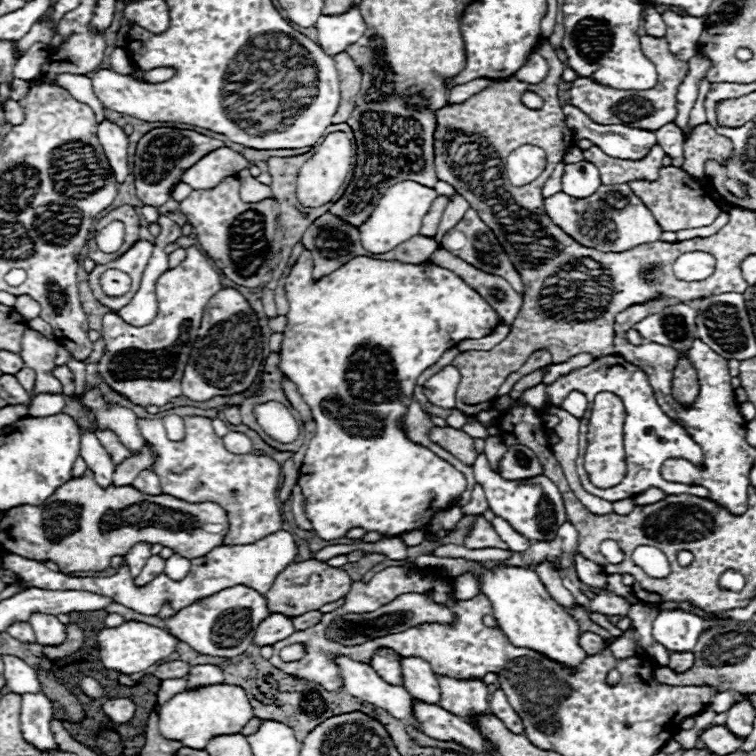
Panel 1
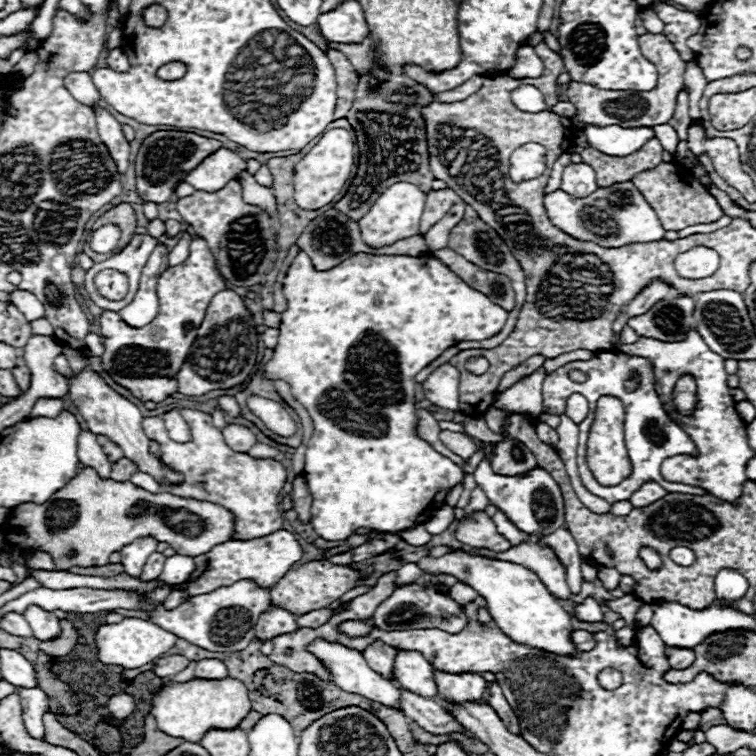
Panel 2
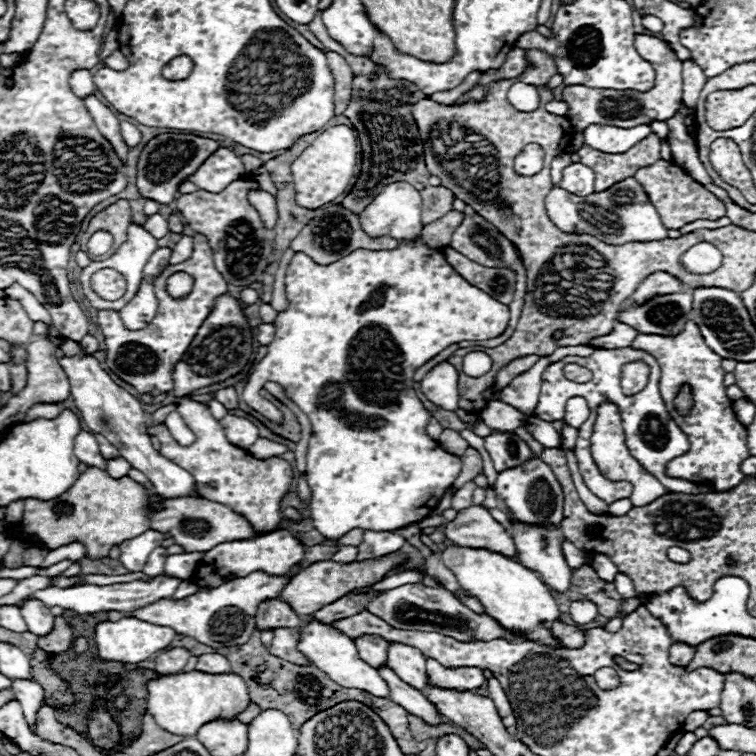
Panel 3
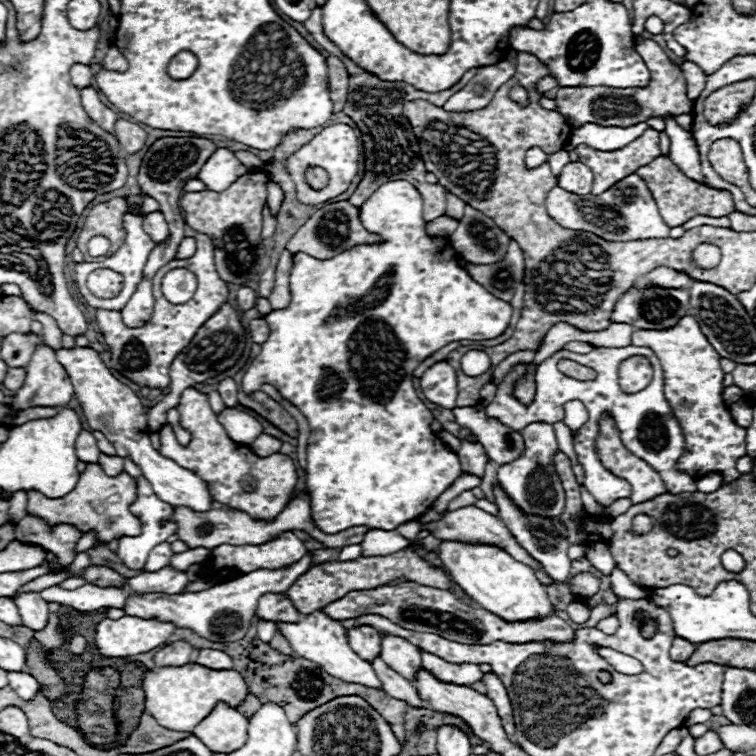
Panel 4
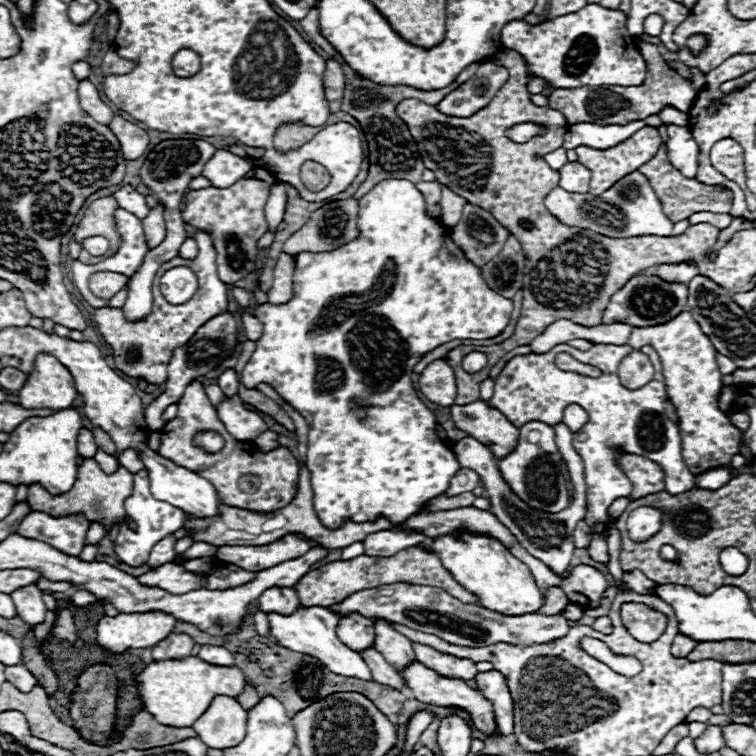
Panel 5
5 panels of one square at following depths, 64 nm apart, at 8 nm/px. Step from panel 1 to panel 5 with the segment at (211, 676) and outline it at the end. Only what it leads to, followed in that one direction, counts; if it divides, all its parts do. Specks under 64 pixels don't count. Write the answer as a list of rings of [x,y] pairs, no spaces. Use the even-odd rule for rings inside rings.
[[[204,644],[198,652],[198,656],[210,664],[234,664],[234,656],[224,646],[208,646]]]

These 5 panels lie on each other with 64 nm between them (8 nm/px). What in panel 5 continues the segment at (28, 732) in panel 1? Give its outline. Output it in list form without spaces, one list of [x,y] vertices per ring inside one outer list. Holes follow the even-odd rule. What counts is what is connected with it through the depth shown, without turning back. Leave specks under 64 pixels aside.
[[[16,664],[16,666],[4,666],[6,672],[6,680],[10,680],[16,688],[22,690],[30,690],[36,684],[36,678],[24,668],[24,664]]]

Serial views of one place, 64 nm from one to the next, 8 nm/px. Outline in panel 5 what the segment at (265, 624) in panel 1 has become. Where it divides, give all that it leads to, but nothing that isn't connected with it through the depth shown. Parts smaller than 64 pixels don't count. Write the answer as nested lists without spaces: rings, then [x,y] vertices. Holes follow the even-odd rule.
[[[268,588],[258,598],[258,608],[262,612],[294,612],[298,608],[298,594],[294,588]]]

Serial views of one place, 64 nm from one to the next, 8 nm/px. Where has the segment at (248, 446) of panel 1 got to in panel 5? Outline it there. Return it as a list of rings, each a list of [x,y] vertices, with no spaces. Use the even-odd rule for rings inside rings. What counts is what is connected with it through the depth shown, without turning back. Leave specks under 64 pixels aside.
[[[238,394],[222,398],[222,402],[218,404],[218,418],[224,422],[226,430],[238,440],[254,440],[268,430],[262,416],[246,410],[246,404],[240,400]]]

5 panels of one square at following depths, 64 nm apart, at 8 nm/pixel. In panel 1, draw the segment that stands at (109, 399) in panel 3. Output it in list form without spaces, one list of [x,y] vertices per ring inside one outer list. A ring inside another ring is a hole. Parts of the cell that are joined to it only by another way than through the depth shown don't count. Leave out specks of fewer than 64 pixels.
[[[88,388],[84,396],[78,398],[78,402],[94,412],[96,430],[112,430],[130,452],[134,454],[142,452],[146,440],[142,440],[138,428],[138,416],[130,408],[106,402],[104,394],[98,388]]]

